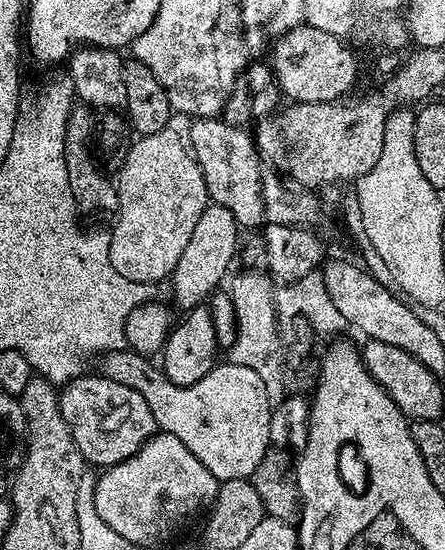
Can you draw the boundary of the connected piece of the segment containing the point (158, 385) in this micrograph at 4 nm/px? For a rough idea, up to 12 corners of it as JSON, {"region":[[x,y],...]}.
{"region":[[130,347],[101,376],[140,391],[219,483],[271,448],[256,371],[218,363],[177,385]]}

